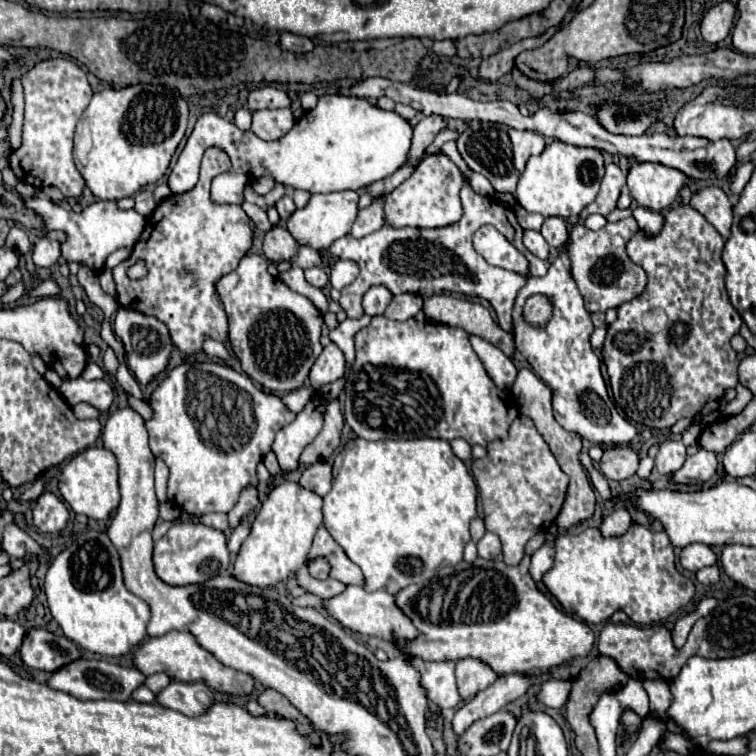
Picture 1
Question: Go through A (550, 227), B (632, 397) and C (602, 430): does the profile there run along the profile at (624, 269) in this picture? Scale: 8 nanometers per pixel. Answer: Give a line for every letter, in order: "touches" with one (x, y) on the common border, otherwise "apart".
A: touches (569, 238)
B: touches (639, 265)
C: touches (575, 282)

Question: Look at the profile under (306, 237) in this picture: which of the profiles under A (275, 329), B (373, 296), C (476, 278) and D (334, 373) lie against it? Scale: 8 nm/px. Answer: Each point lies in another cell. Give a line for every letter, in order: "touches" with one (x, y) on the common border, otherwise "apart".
A: apart
B: apart
C: touches (335, 240)
D: apart

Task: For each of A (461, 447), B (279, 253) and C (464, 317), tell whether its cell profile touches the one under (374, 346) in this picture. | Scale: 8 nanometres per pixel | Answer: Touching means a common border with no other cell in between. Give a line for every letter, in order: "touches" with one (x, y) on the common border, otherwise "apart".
A: touches (463, 439)
B: apart
C: touches (456, 325)

